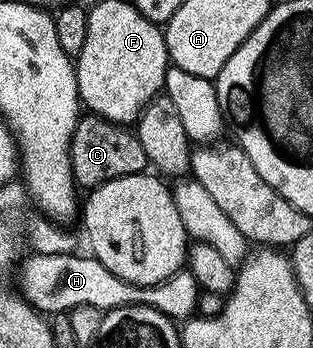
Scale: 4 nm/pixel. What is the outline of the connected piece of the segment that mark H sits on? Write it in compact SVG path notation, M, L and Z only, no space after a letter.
M73 252L70 254L60 253L54 255L40 255L33 253L29 255L29 259L22 266L22 289L20 294L23 299L26 299L38 312L48 316L55 316L69 312L78 305L96 306L97 309L103 312L119 308L124 305L144 304L150 308L158 309L165 316L175 322L184 322L191 319L198 308L198 298L200 289L198 280L188 270L177 272L176 275L170 276L164 283L152 284L146 288L138 285L124 282L117 278L106 266L98 259L91 255L78 256L79 253Z

